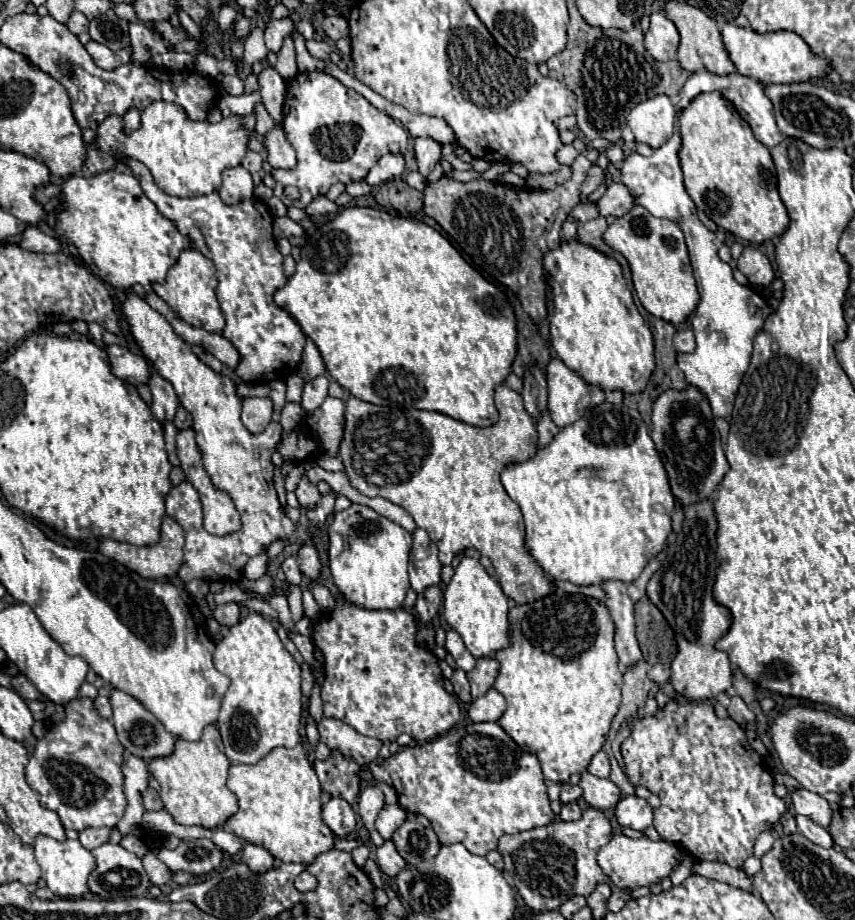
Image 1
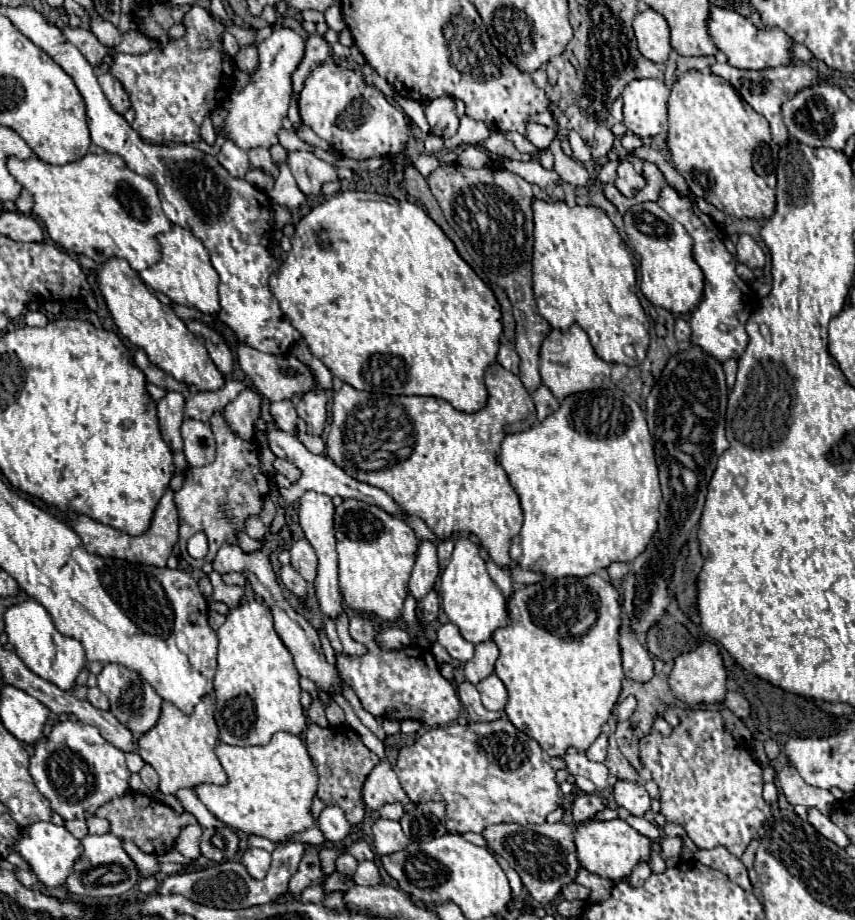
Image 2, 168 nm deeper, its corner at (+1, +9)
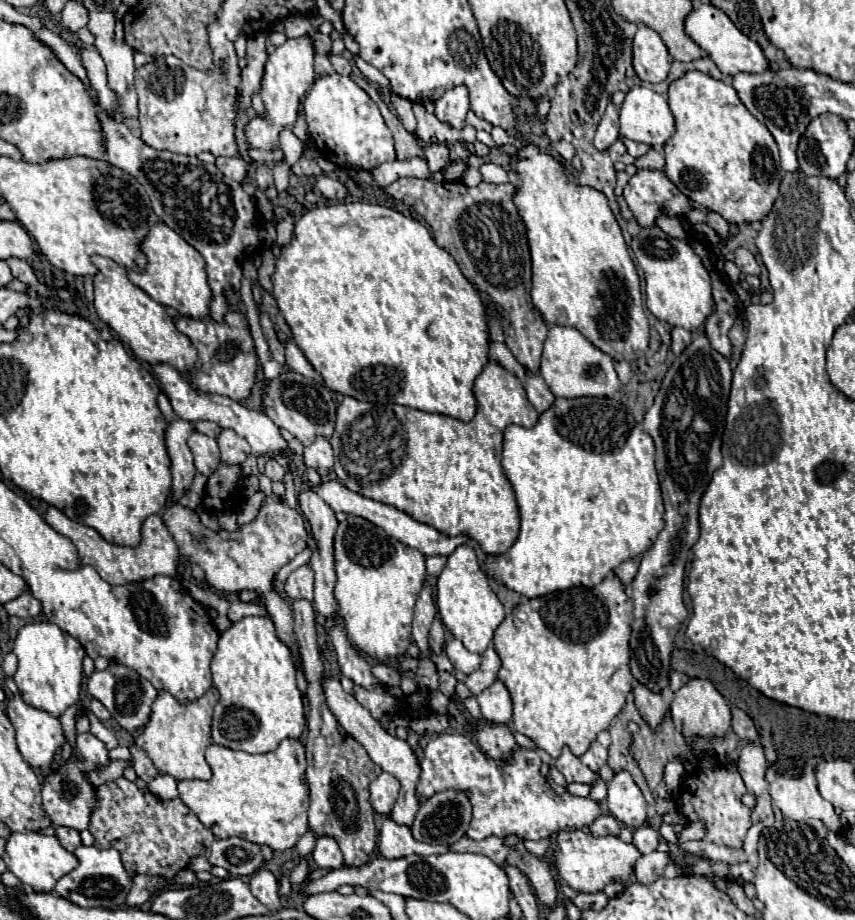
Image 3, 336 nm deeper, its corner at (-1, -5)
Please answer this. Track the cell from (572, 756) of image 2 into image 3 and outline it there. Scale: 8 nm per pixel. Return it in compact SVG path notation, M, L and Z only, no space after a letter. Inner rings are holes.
M563 748L561 756L555 762L557 770L565 776L565 780L571 782L579 782L579 784L595 784L597 782L597 774L591 772L585 764L581 764L581 760L577 756L571 754L569 748Z

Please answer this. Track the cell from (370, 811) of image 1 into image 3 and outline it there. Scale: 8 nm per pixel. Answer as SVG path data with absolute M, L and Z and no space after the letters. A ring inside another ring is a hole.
M383 772L381 776L377 776L371 786L369 786L369 792L371 792L371 808L381 814L381 816L387 816L393 808L393 804L397 802L397 796L399 796L399 780L387 772Z

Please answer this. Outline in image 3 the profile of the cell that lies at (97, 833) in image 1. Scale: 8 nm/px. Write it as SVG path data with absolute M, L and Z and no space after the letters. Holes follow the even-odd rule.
M57 826L55 832L57 832L57 838L59 838L59 842L63 844L65 850L73 852L77 846L81 846L81 836L79 836L77 830L73 830L73 828L65 828L65 826Z

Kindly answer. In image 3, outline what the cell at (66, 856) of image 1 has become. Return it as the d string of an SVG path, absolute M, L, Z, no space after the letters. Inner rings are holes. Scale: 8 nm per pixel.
M37 832L29 834L11 834L5 846L3 860L7 862L7 868L23 882L23 886L33 888L35 892L53 892L57 880L65 874L69 874L73 868L77 868L79 860L75 854L65 850L61 842L55 836L45 836Z

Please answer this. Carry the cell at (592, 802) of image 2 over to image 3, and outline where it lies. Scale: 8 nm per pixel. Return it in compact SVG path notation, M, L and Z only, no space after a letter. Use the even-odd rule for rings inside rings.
M601 814L601 816L589 826L589 832L591 832L593 836L607 836L607 834L617 836L617 834L619 834L619 822L617 822L613 816L609 816L609 814Z

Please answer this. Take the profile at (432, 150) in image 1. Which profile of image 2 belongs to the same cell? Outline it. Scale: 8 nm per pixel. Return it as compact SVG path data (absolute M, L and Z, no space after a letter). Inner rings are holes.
M449 94L429 100L425 106L425 116L431 126L431 134L437 134L441 138L447 138L457 132L459 128L459 116L455 114L455 98Z

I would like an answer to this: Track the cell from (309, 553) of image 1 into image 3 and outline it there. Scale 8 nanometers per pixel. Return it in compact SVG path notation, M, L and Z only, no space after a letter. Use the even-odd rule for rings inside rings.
M309 564L289 574L289 578L285 580L285 592L291 600L295 598L313 600L313 570L309 568Z

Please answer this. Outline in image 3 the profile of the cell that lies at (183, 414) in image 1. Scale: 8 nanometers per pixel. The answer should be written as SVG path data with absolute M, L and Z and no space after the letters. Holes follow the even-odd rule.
M209 420L195 422L195 430L201 432L201 434L205 434L205 436L211 436L211 438L217 438L219 432L221 432L221 428L215 422L209 422Z

